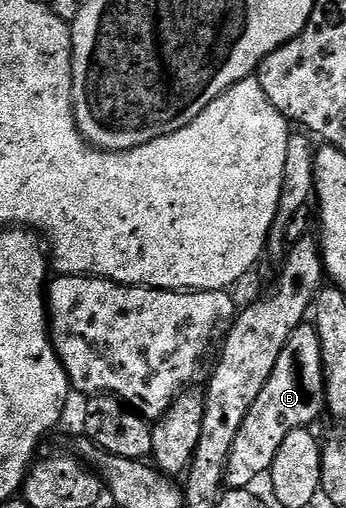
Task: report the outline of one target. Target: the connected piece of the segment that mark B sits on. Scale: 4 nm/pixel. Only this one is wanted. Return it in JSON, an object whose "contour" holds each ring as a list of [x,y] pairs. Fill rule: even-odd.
{"contour":[[[305,324],[286,340],[286,348],[282,348],[282,356],[278,356],[278,364],[274,364],[266,388],[262,388],[258,400],[254,400],[254,408],[246,412],[246,420],[242,420],[238,436],[234,436],[234,448],[230,448],[230,460],[224,473],[225,487],[246,490],[253,485],[251,482],[263,479],[274,464],[274,456],[278,456],[282,440],[286,440],[290,432],[311,427],[311,422],[318,421],[325,410],[322,348],[315,325]]]}

